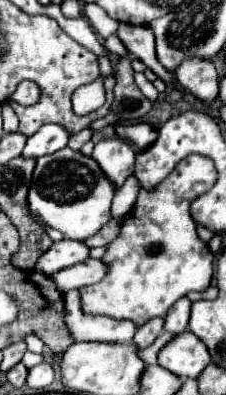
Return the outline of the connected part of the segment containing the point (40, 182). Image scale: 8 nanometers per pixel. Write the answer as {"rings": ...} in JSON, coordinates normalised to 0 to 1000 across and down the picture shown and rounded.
{"rings":[[[270,375],[164,405],[119,486],[119,532],[190,567],[235,613],[376,608],[491,557],[482,532],[509,486],[509,471],[456,446],[412,400],[323,385],[314,375]]]}

